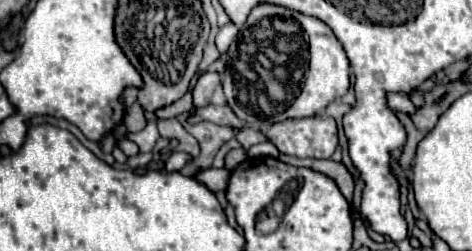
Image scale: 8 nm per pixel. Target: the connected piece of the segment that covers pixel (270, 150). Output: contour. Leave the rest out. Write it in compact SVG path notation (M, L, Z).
M263 142L263 144L257 144L257 146L249 148L247 154L251 158L257 158L257 156L273 156L273 158L277 158L279 156L279 150L277 150L277 146L273 142Z

